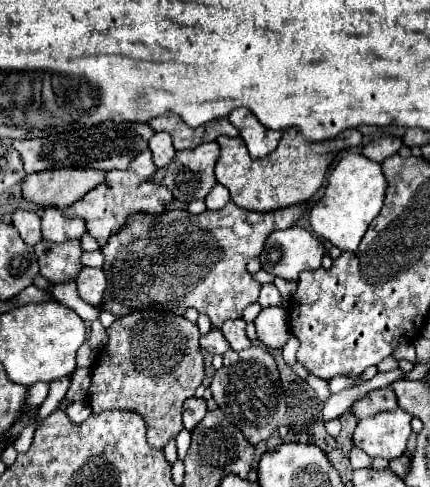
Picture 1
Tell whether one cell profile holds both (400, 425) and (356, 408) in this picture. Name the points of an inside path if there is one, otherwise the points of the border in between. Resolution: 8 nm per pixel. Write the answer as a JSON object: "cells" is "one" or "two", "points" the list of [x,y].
{"cells":"two","points":[[360,420],[369,418],[370,416],[376,416],[376,414],[380,414],[380,412],[395,410],[398,406]]}

